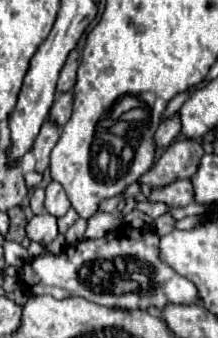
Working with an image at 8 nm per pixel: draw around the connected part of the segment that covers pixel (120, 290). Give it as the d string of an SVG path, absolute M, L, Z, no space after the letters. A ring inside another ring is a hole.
M119 227L101 239L81 239L75 245L67 245L59 255L39 255L23 265L19 275L21 285L31 295L51 295L55 299L65 297L85 297L99 305L121 307L121 309L163 309L167 305L193 305L201 303L197 287L177 275L159 257L159 235L151 227Z

